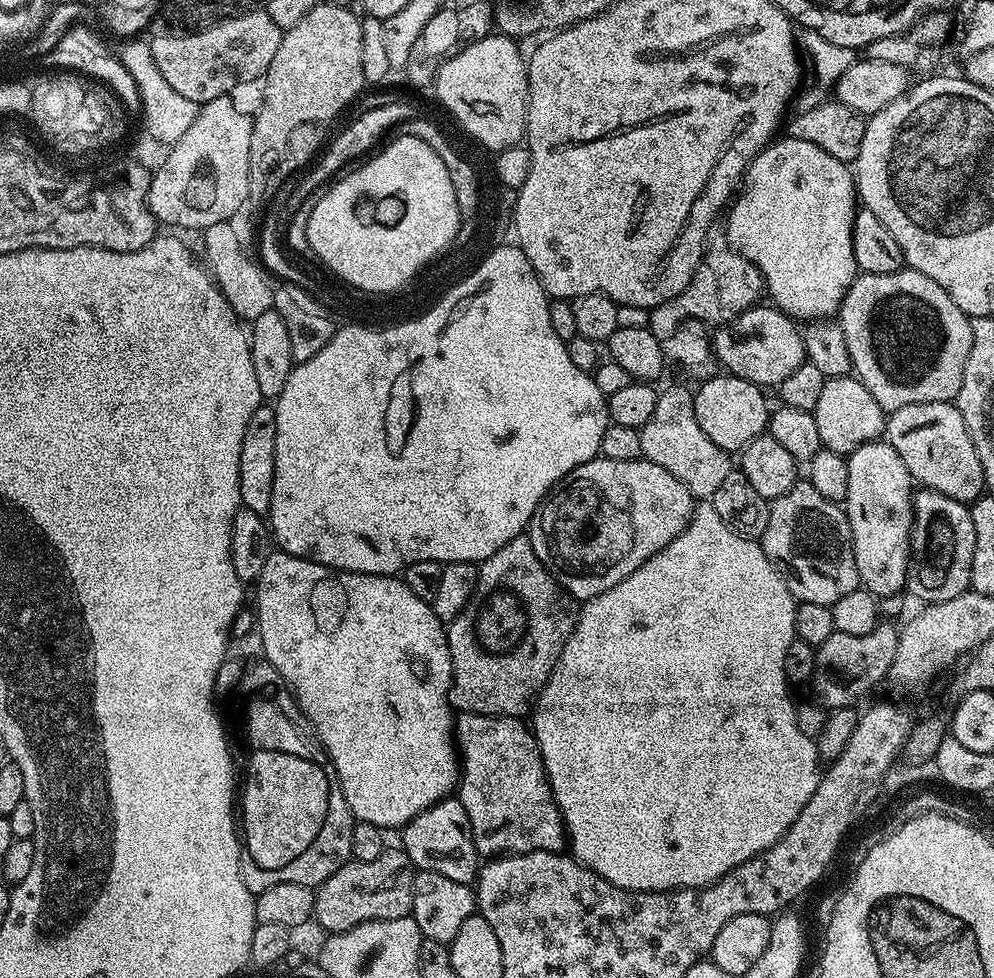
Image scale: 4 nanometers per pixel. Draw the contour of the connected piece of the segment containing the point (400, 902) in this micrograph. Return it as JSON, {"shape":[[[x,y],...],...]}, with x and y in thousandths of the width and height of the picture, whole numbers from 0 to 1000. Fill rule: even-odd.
{"shape":[[[391,866],[376,881],[360,881],[353,878],[345,883],[328,902],[317,909],[318,930],[316,934],[317,944],[322,944],[327,949],[327,954],[347,953],[356,947],[360,947],[369,941],[399,941],[411,936],[414,930],[414,897],[416,884],[414,879],[401,866]]]}

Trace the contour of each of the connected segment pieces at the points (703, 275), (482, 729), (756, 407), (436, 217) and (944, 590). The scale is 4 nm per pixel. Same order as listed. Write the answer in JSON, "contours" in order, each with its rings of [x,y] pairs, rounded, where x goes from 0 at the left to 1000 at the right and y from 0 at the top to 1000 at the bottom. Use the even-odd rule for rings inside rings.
{"contours":[[[[717,240],[708,251],[708,262],[704,265],[698,284],[678,305],[655,315],[652,321],[652,336],[666,350],[677,347],[680,338],[692,327],[703,327],[709,333],[727,333],[736,330],[751,317],[766,310],[765,302],[770,302],[769,282],[742,256],[732,248],[731,240]]],[[[468,727],[462,731],[457,736],[457,760],[463,780],[461,816],[473,836],[480,875],[502,877],[521,871],[563,871],[569,863],[567,840],[559,826],[551,796],[547,792],[547,781],[543,778],[539,752],[534,743],[521,732],[490,732]]],[[[717,382],[707,390],[698,401],[698,424],[702,426],[702,436],[706,436],[706,441],[722,456],[727,462],[733,464],[743,463],[759,448],[770,445],[773,436],[775,416],[769,410],[766,394],[756,393],[751,387],[742,387],[735,382]]],[[[403,137],[398,141],[375,164],[367,163],[363,172],[351,180],[343,179],[311,223],[313,261],[319,262],[333,281],[350,282],[366,294],[403,290],[459,233],[462,215],[459,207],[455,209],[457,190],[445,163],[421,141]]],[[[927,498],[918,509],[918,554],[913,570],[912,608],[923,609],[931,619],[956,616],[964,607],[975,604],[980,575],[980,534],[977,518],[969,511]]]]}

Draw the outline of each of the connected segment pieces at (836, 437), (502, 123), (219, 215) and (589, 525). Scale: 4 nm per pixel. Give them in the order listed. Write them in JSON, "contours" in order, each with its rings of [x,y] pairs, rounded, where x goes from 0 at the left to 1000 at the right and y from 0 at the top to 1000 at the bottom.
{"contours":[[[[857,382],[830,388],[823,415],[816,423],[823,431],[826,455],[840,462],[858,462],[864,454],[884,450],[891,442],[890,421],[885,418],[883,411],[879,411],[879,403],[875,403],[869,392]]],[[[492,35],[468,44],[458,57],[443,66],[437,79],[439,98],[455,113],[455,119],[480,143],[494,153],[520,150],[528,142],[531,129],[531,66],[518,40],[506,35]]],[[[232,97],[215,100],[200,111],[194,128],[187,137],[168,154],[161,172],[152,177],[149,186],[149,213],[162,230],[170,229],[170,234],[199,233],[206,235],[216,228],[229,224],[240,212],[251,208],[249,175],[252,174],[252,137],[254,123],[245,120],[233,107]]],[[[601,468],[581,476],[548,507],[537,521],[529,547],[533,558],[537,558],[537,566],[558,587],[560,597],[576,615],[587,616],[614,603],[614,599],[622,599],[622,595],[634,591],[646,575],[674,558],[674,554],[690,542],[697,522],[698,508],[674,481],[666,481],[666,476],[647,468],[638,472]]]]}

